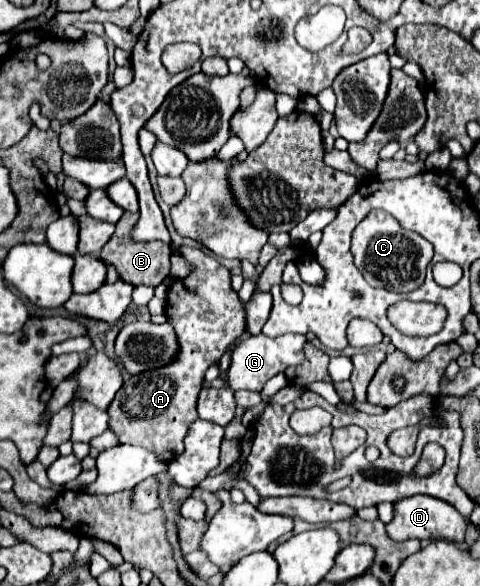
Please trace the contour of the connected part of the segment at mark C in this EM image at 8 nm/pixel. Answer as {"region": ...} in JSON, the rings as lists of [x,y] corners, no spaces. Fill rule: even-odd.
{"region":[[[372,211],[352,235],[354,265],[372,287],[382,287],[394,293],[410,293],[424,283],[426,267],[432,261],[432,245],[414,231],[406,231],[400,223],[384,213]]]}

